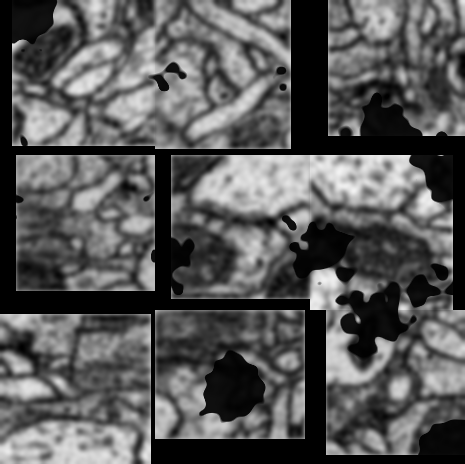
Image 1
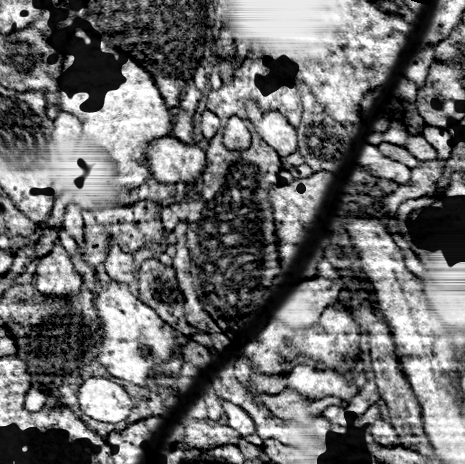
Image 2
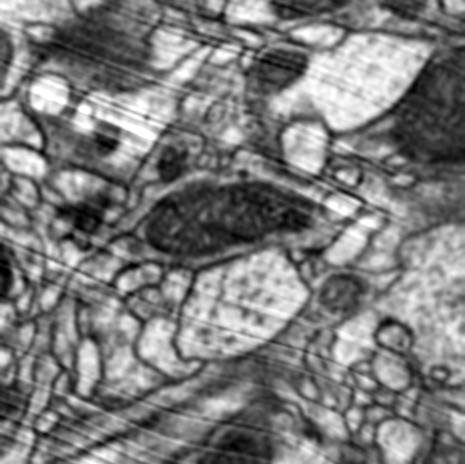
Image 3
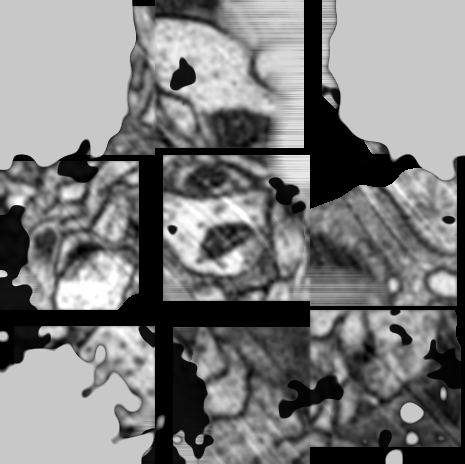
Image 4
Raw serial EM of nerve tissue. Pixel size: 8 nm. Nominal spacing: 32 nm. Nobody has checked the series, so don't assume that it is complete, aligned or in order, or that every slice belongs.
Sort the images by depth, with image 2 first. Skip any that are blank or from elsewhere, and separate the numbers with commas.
2, 3, 4, 1

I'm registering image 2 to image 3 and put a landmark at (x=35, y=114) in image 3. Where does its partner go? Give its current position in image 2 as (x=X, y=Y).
(x=127, y=419)

